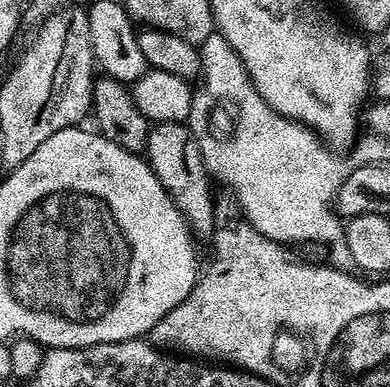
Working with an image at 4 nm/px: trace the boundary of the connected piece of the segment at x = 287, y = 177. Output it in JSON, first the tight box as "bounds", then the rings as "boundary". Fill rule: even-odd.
{"bounds":[187,32,350,244],"boundary":[[[215,32],[203,40],[199,48],[201,55],[200,77],[205,77],[205,102],[194,101],[190,109],[187,125],[189,131],[197,137],[199,148],[203,152],[203,164],[207,168],[210,179],[214,183],[222,182],[224,189],[232,193],[241,206],[242,215],[248,223],[263,236],[273,242],[290,244],[289,242],[316,242],[323,244],[326,238],[337,238],[337,234],[345,231],[342,219],[335,213],[334,199],[337,197],[343,180],[349,175],[350,163],[345,163],[338,151],[328,147],[321,140],[321,135],[310,130],[301,122],[275,112],[259,96],[253,87],[253,81],[245,70],[243,60],[227,44],[220,32]],[[217,101],[234,102],[237,105],[237,127],[230,138],[216,138],[209,134],[209,106]]]}

